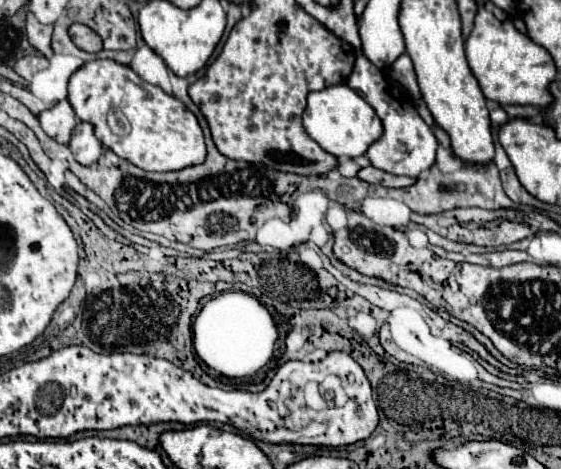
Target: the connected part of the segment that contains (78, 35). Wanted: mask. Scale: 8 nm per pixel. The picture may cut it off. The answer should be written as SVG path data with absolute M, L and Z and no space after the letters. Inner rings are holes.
M73 24L69 28L69 36L75 42L75 46L81 48L81 50L85 50L85 52L99 52L99 50L103 50L103 40L89 26Z

